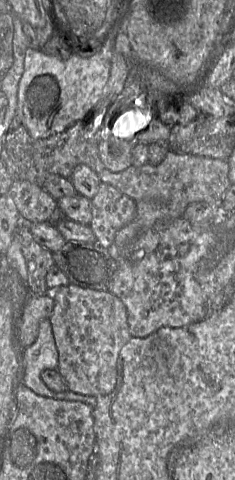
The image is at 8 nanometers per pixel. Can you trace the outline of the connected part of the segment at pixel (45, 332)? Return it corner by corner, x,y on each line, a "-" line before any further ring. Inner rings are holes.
49,319
41,320
37,339
33,344
23,349
25,373
21,382
26,387
46,398
82,402
91,407
95,405
97,396
85,396
71,391
54,392
42,381
41,373
44,370
55,370
58,366
58,351

